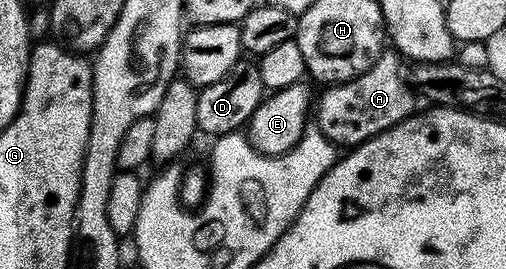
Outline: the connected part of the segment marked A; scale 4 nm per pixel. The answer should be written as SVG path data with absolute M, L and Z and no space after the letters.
M384 50L381 51L379 58L360 76L355 76L352 80L341 84L325 87L320 101L317 99L314 104L315 127L331 144L344 150L351 150L356 145L365 144L370 138L390 130L395 124L401 124L403 120L407 120L417 111L416 100L418 101L418 96L406 75L406 68L404 72L404 67L406 67L405 61L395 51Z

